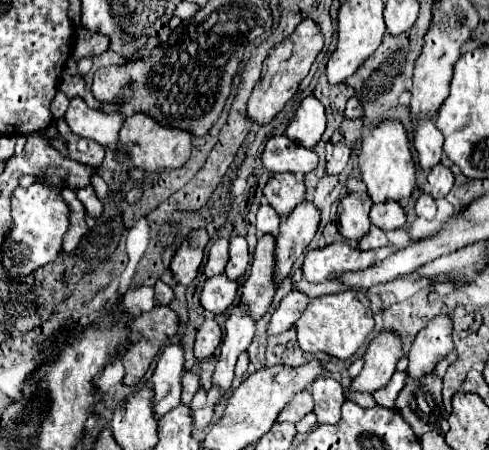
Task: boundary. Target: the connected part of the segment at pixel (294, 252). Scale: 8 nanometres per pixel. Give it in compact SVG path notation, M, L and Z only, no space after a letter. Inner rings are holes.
M302 201L288 217L282 219L280 233L276 235L276 283L280 283L284 277L290 275L292 263L304 253L304 249L316 235L318 223L320 223L320 209L312 201Z

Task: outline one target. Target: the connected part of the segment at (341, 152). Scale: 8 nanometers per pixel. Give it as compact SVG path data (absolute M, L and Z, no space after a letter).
M326 143L326 173L338 175L344 171L346 163L350 159L350 147L344 143Z

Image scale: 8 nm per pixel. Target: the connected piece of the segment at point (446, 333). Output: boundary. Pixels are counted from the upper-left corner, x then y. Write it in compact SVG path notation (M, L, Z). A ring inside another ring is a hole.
M438 315L416 335L408 359L408 375L410 377L422 377L424 373L430 373L434 365L444 359L454 349L452 343L452 317L450 315Z

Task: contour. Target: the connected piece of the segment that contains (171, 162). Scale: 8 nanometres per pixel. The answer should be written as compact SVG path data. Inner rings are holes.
M134 113L124 121L120 131L118 149L120 153L130 155L130 167L140 167L144 171L158 171L158 169L178 169L190 159L190 141L192 133L182 129L168 129L156 123L146 113Z

